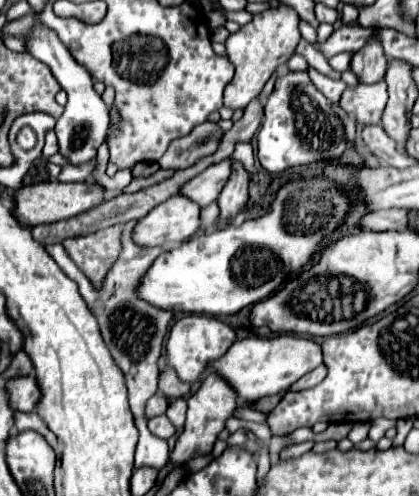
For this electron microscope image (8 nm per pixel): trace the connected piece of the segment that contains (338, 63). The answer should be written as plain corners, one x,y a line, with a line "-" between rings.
342,52
342,54
336,54
336,56
332,56
328,62
330,62
330,66
332,66
334,70
338,70
338,72
344,72
344,70
348,70
348,68
350,68
350,58
352,58
352,54
346,54
346,52

